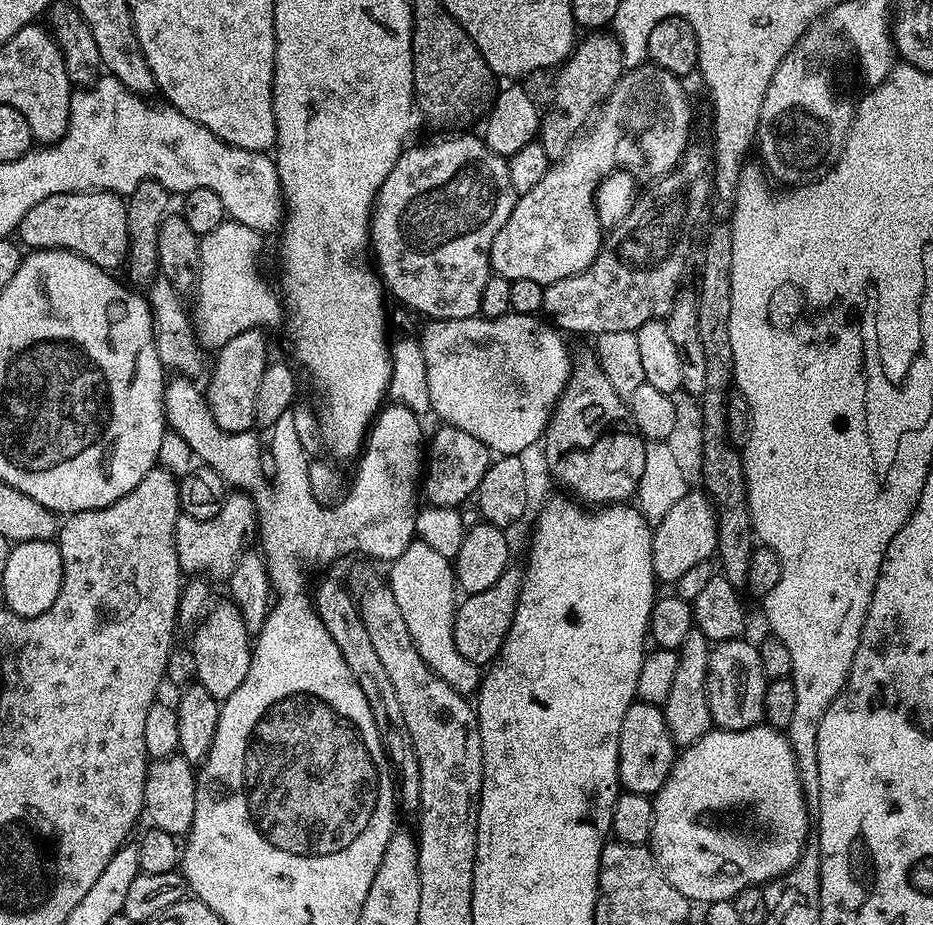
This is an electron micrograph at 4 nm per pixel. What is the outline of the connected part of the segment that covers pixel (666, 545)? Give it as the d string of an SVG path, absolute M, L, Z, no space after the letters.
M689 490L666 513L666 518L655 521L652 533L652 561L654 574L661 585L675 585L686 570L703 560L712 560L717 551L717 511L703 491Z

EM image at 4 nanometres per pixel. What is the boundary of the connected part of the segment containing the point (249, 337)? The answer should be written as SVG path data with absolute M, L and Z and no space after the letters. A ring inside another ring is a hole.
M251 328L235 338L230 338L226 346L216 353L216 361L212 364L212 377L206 387L208 409L214 416L214 422L227 432L246 432L256 424L254 414L254 397L265 368L270 363L268 344L264 341L260 328Z

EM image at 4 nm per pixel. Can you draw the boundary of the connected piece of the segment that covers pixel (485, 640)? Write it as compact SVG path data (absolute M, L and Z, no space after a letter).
M509 566L486 590L473 596L465 595L457 603L454 618L454 646L458 646L458 654L477 666L487 666L495 660L500 652L502 642L510 630L510 622L514 622L514 610L518 606L520 583L524 580L524 573L519 567Z

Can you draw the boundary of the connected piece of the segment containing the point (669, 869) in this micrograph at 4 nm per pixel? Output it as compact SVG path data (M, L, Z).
M757 726L755 728L747 728L741 732L726 732L723 730L707 732L701 740L694 742L689 748L683 749L677 755L675 762L672 763L672 769L666 778L666 782L656 791L655 797L652 800L652 809L654 810L654 826L652 827L652 838L650 841L652 857L656 859L657 866L663 870L664 877L689 902L701 900L701 905L704 906L731 902L735 900L742 890L763 886L770 880L784 876L800 861L800 856L809 843L807 841L808 804L804 799L806 799L806 793L798 774L796 756L792 753L790 742L783 731L771 726Z

